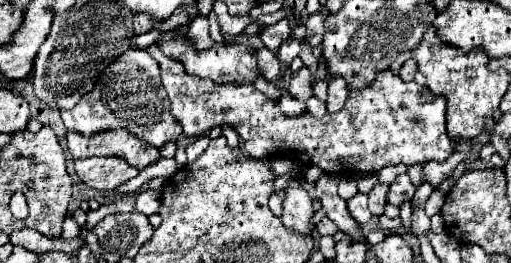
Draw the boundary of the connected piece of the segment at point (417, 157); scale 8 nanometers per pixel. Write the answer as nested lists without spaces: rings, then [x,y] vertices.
[[[152,43],[146,51],[160,65],[162,83],[170,97],[170,113],[182,125],[184,137],[202,137],[216,125],[230,125],[238,133],[246,154],[254,159],[284,155],[286,159],[292,159],[296,163],[316,165],[324,173],[332,173],[336,177],[358,177],[360,173],[376,173],[388,165],[398,163],[418,165],[426,161],[446,161],[456,151],[456,139],[452,139],[446,131],[446,97],[434,95],[428,87],[422,87],[416,81],[404,81],[390,69],[376,73],[376,79],[366,87],[354,91],[348,89],[348,99],[336,113],[326,113],[322,119],[314,117],[308,111],[296,117],[288,117],[280,111],[278,101],[256,91],[252,83],[214,83],[208,79],[200,79],[188,75],[180,61],[164,55],[156,43]]]

